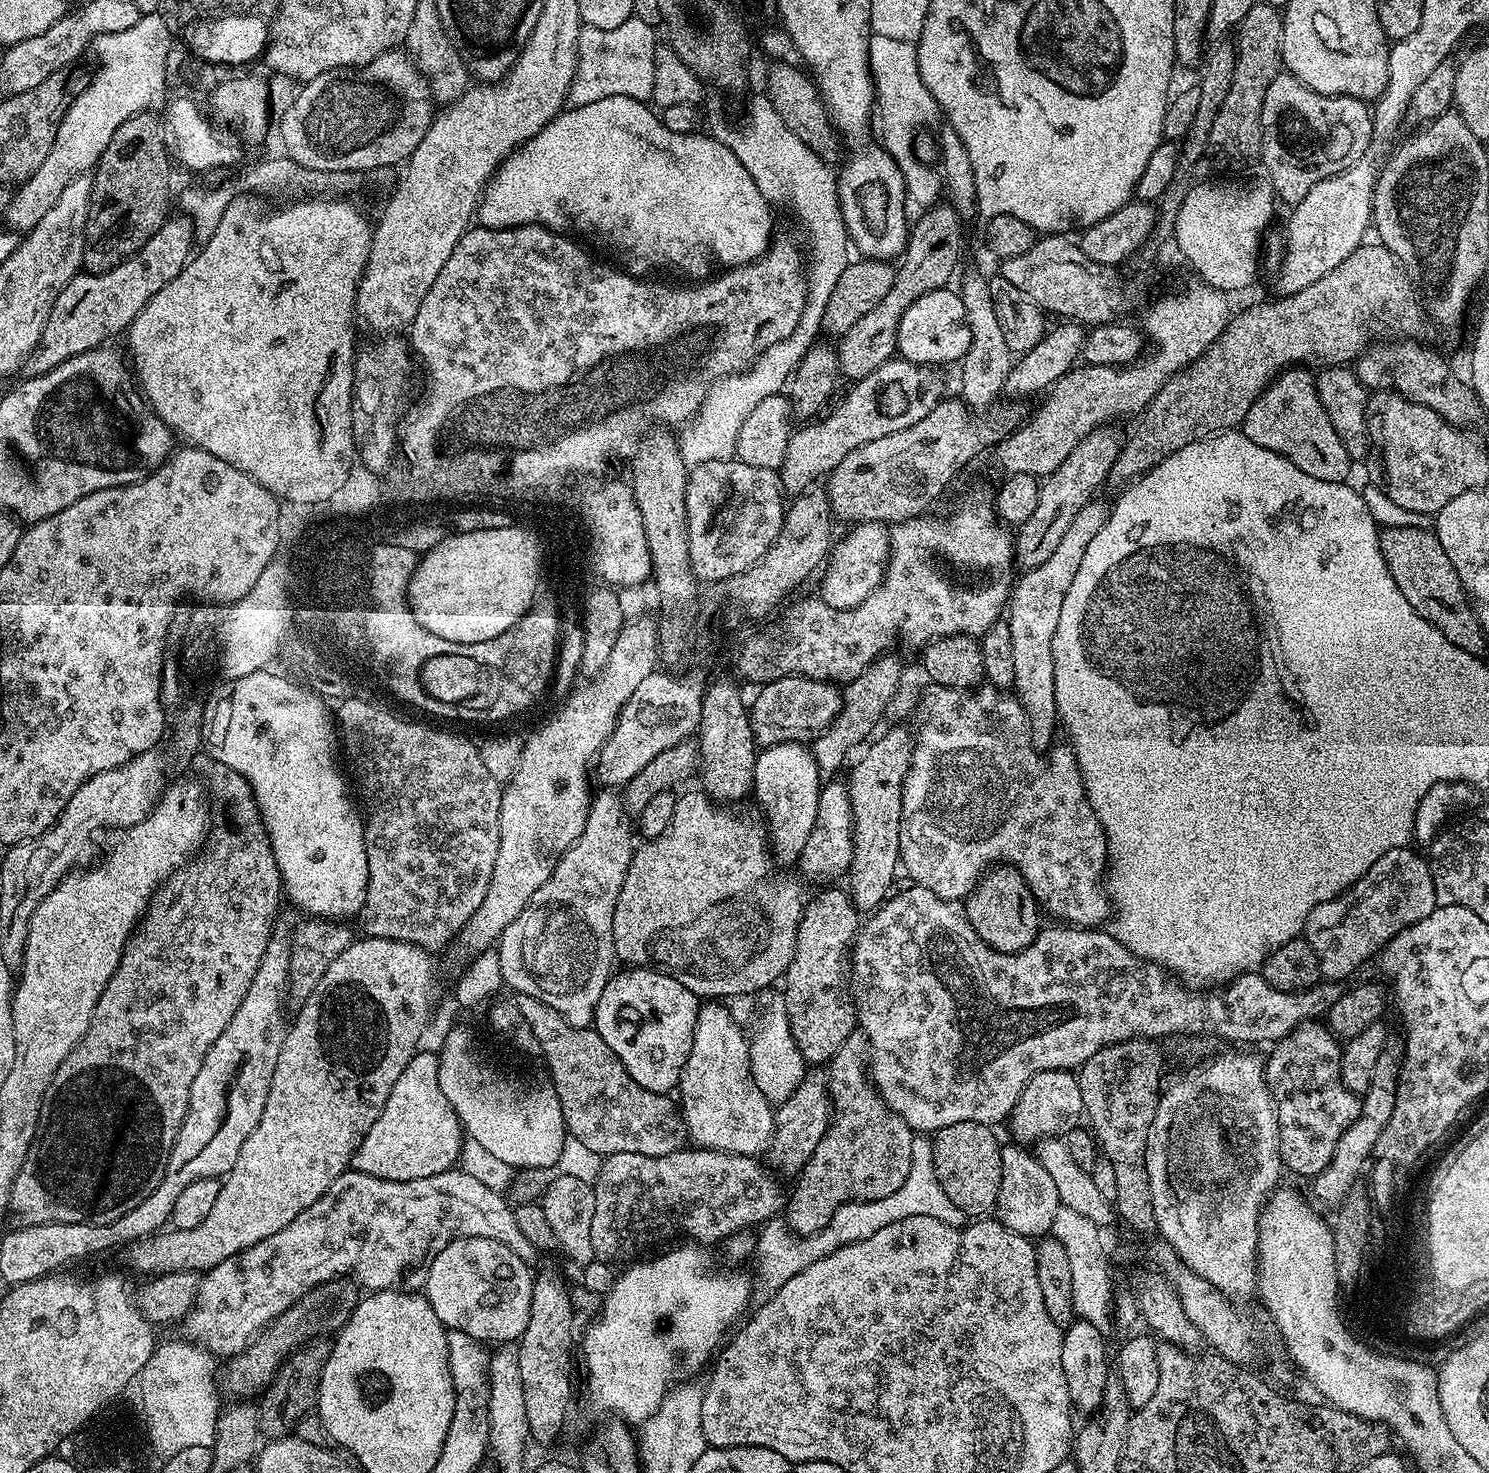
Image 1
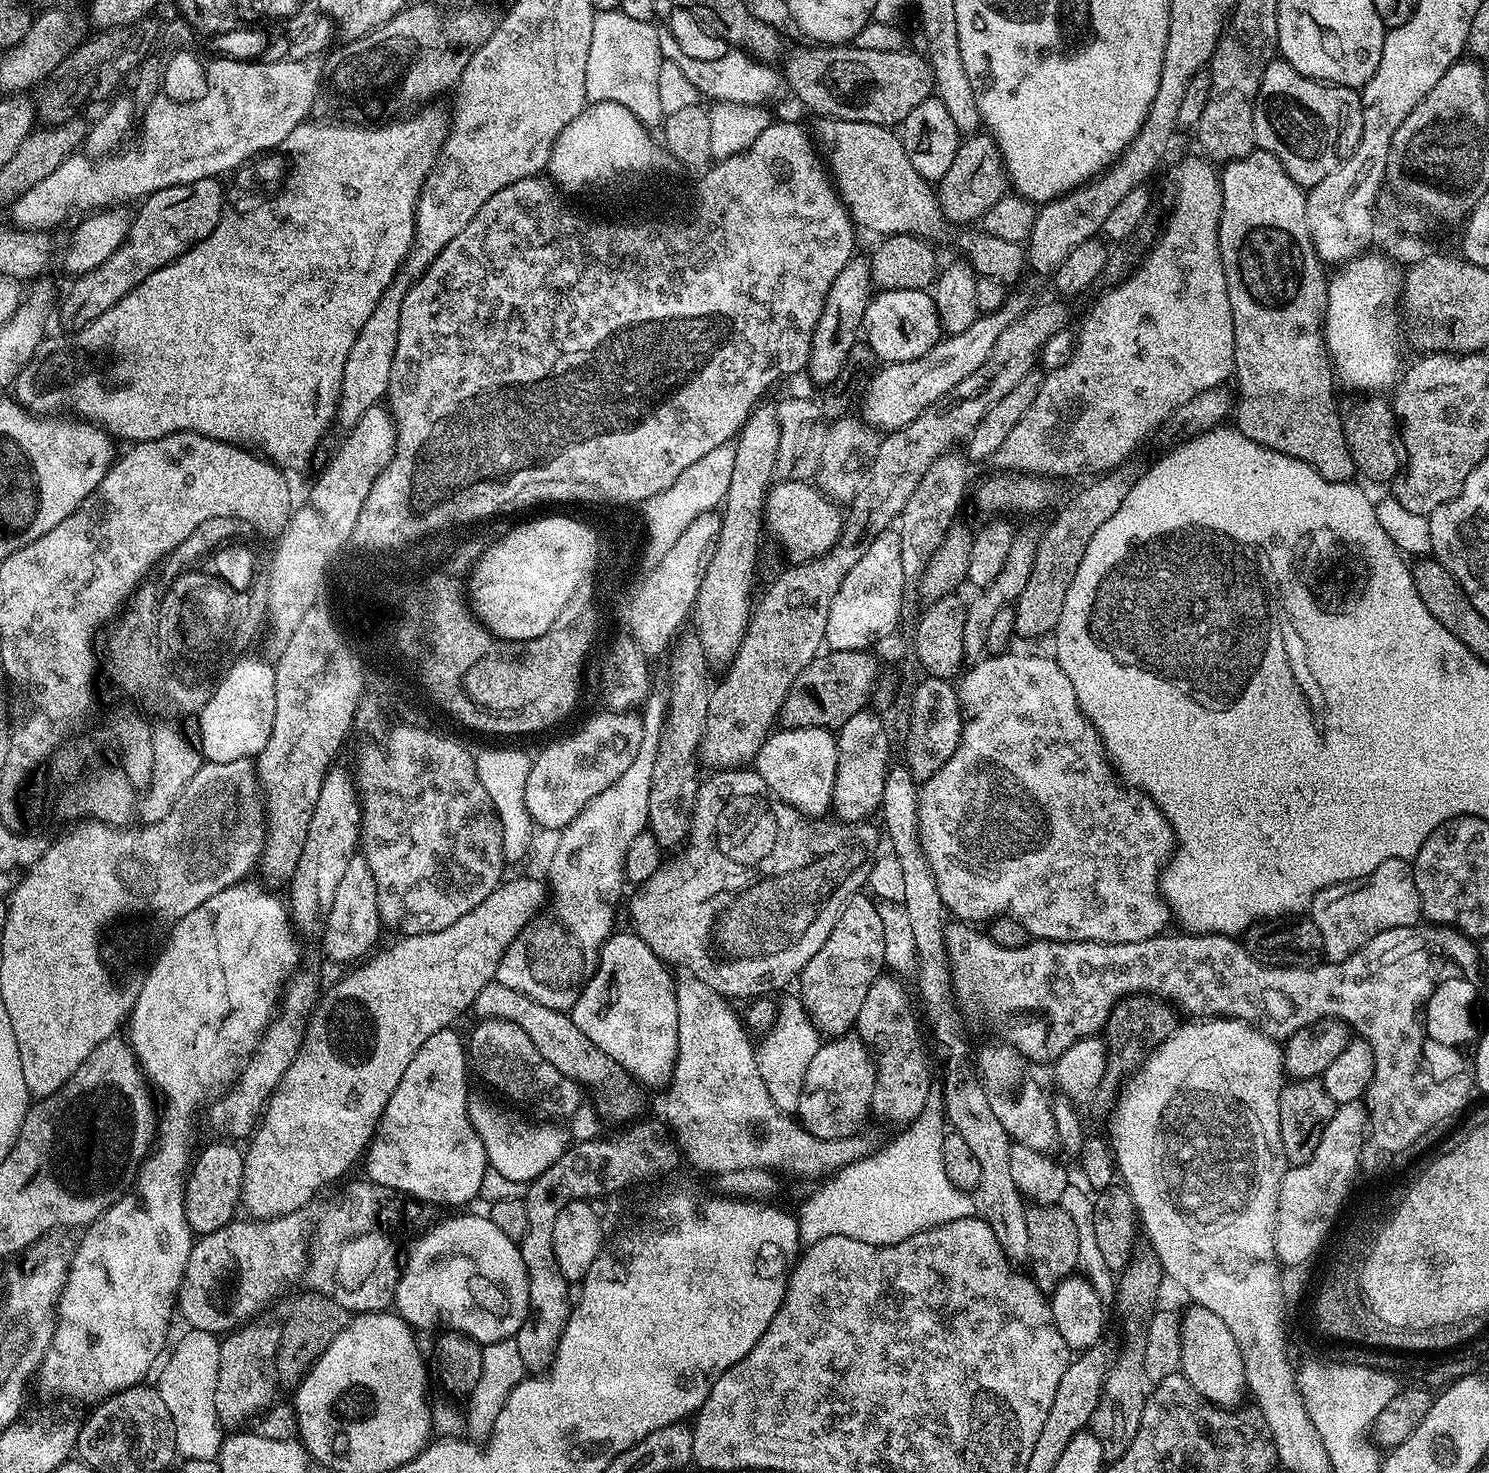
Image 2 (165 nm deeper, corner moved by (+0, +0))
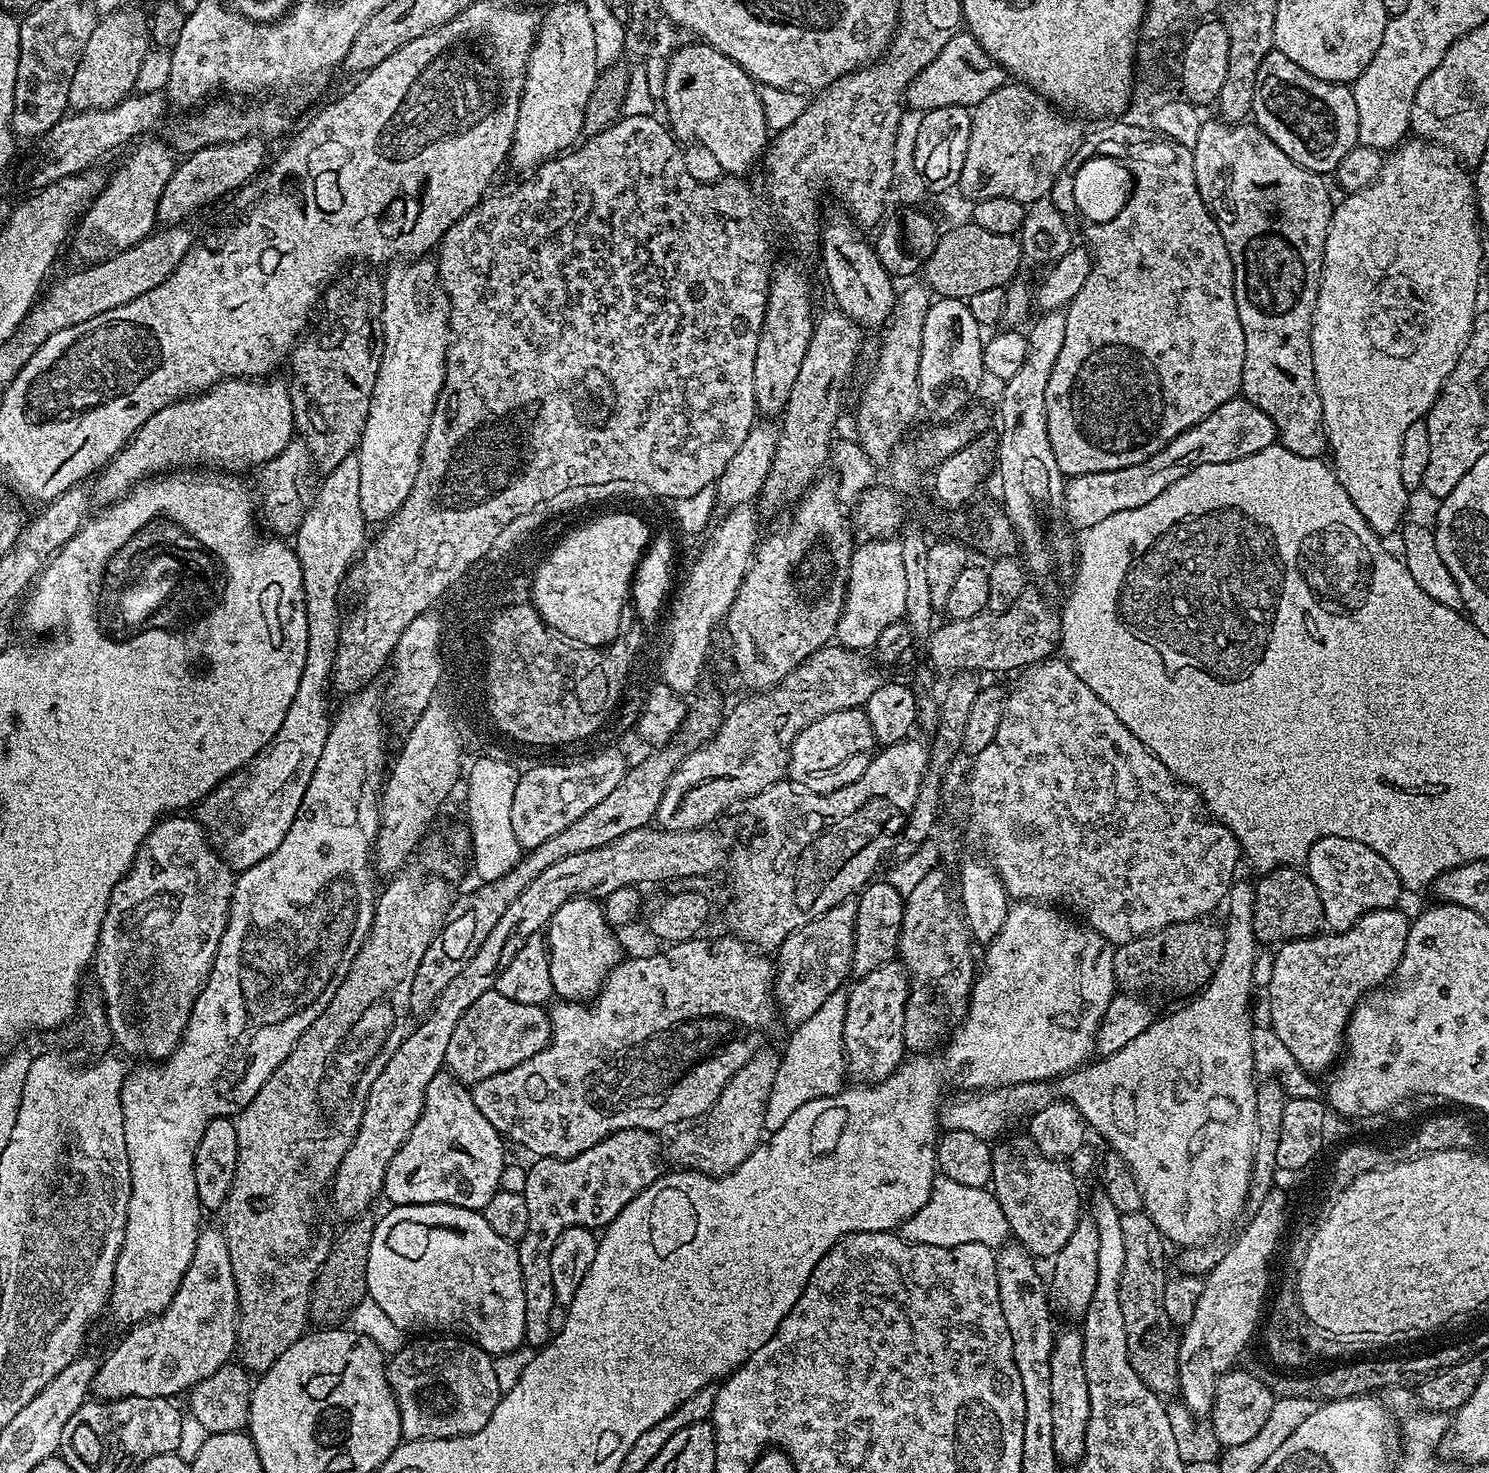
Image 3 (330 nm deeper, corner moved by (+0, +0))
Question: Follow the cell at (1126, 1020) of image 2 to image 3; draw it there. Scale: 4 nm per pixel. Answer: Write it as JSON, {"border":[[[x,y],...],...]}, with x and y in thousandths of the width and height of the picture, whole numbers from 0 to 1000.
{"border":[[[807,623],[784,627],[780,631],[752,642],[747,647],[750,671],[758,675],[771,675],[770,673],[800,674],[808,671],[815,661],[818,653],[821,653],[822,642],[821,629],[813,625]]]}

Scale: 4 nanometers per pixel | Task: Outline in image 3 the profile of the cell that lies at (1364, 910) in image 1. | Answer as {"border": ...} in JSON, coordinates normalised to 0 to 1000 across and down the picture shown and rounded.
{"border":[[[898,568],[885,569],[885,572],[880,574],[877,591],[882,601],[885,601],[889,626],[895,633],[903,633],[919,619],[940,614],[942,601],[936,588],[934,588],[928,580],[920,577],[920,574],[915,574],[915,572]]]}

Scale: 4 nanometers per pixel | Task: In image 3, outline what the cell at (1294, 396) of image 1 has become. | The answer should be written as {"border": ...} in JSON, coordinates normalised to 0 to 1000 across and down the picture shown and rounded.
{"border":[[[819,80],[809,81],[805,90],[804,98],[801,100],[801,107],[802,107],[802,118],[805,129],[814,146],[817,147],[817,153],[823,164],[823,170],[826,170],[826,178],[829,183],[829,205],[831,208],[831,216],[834,219],[834,227],[837,232],[835,251],[833,260],[835,268],[840,274],[844,274],[854,284],[859,301],[862,303],[866,304],[867,307],[872,310],[889,310],[891,307],[891,297],[888,284],[888,273],[884,264],[882,246],[881,245],[881,215],[884,212],[884,206],[887,199],[887,187],[889,183],[891,159],[895,150],[896,141],[896,135],[895,136],[894,132],[892,131],[892,125],[889,123],[891,122],[887,117],[880,117],[879,114],[872,113],[872,110],[869,110],[869,107],[861,105],[861,102],[858,102],[858,99],[856,99],[856,96],[853,96],[852,92],[842,83],[826,84]]]}

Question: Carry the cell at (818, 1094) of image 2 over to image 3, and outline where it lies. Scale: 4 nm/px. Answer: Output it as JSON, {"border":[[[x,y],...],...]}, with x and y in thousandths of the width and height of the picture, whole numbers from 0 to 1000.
{"border":[[[597,653],[577,663],[570,673],[567,718],[568,728],[575,735],[594,733],[608,717],[607,711],[607,684],[610,680],[610,659],[604,653]]]}

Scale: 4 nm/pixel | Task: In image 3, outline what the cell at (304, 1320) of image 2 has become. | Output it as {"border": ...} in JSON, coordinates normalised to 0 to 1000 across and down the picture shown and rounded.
{"border":[[[245,824],[233,829],[228,837],[225,837],[223,848],[216,857],[210,874],[210,881],[207,887],[209,898],[212,900],[228,900],[236,894],[237,889],[247,878],[246,873],[246,857],[248,854],[248,840],[251,840],[253,826]]]}

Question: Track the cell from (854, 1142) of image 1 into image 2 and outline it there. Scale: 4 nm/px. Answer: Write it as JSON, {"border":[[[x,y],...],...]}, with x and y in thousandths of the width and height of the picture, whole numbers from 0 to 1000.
{"border":[[[592,661],[587,664],[584,672],[582,672],[582,678],[579,680],[579,686],[576,686],[574,698],[578,706],[586,715],[590,716],[588,720],[588,739],[586,746],[586,753],[590,756],[594,755],[602,760],[610,762],[619,756],[623,745],[627,743],[626,728],[623,726],[623,717],[621,715],[621,706],[618,704],[618,698],[615,696],[615,690],[612,688],[612,682],[610,680],[608,666],[601,661]]]}

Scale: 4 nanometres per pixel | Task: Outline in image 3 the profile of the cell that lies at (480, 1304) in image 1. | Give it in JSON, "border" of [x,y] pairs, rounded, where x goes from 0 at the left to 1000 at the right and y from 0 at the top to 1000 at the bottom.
{"border":[[[267,817],[260,821],[261,823],[253,828],[251,840],[248,840],[248,854],[246,857],[246,882],[251,883],[265,897],[265,900],[271,902],[274,906],[308,906],[314,908],[332,922],[340,920],[353,912],[353,903],[353,878],[351,876],[351,862],[347,851],[347,845],[345,842],[336,840],[329,835],[329,830],[322,823],[315,820],[308,820],[304,817]]]}

